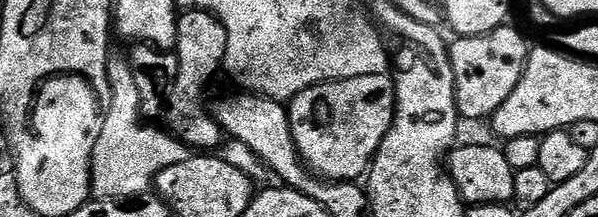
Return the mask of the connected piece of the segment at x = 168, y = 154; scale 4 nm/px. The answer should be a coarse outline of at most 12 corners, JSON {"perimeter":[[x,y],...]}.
{"perimeter":[[108,51],[111,101],[98,198],[130,200],[186,158],[173,133],[143,120],[126,51]]}

